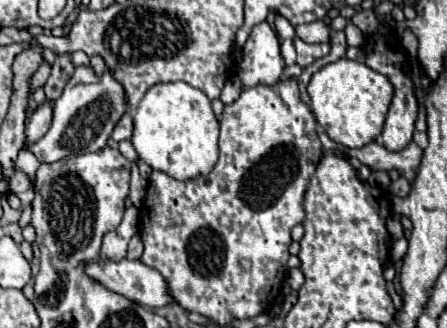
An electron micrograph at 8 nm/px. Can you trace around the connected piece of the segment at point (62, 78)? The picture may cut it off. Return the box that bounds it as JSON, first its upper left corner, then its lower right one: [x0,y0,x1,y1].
[45,55,73,101]

